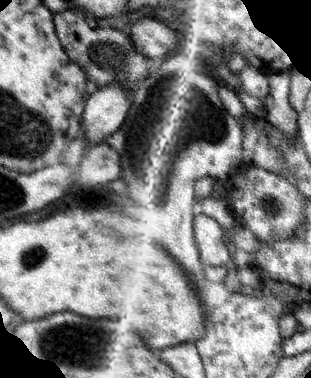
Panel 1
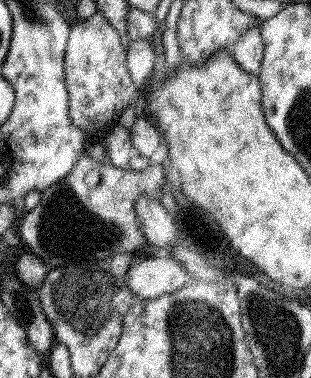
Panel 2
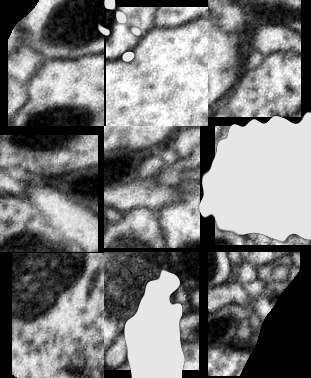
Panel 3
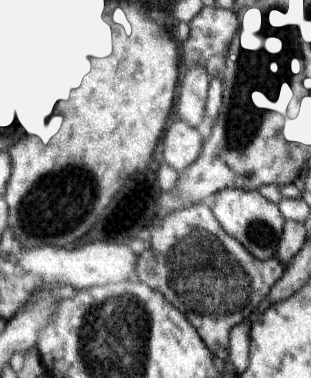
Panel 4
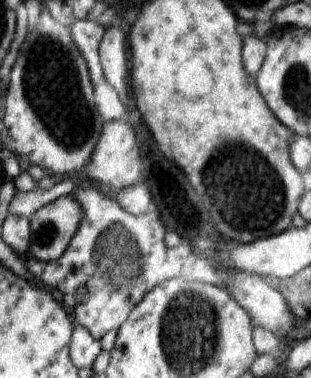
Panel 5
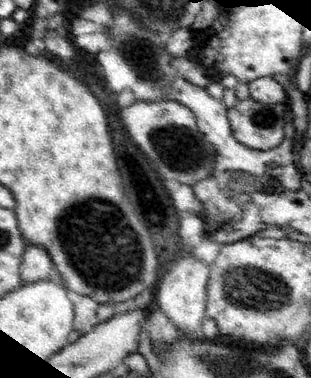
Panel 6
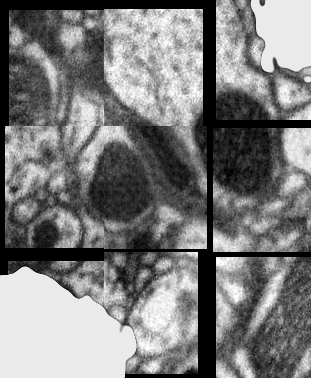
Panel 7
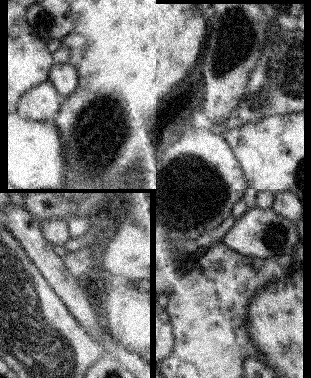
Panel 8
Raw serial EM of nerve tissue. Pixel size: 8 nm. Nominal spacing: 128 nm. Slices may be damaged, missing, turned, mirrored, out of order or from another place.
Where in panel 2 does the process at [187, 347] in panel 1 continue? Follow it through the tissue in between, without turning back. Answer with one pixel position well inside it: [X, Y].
[248, 53]

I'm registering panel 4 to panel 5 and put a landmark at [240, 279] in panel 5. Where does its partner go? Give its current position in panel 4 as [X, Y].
[70, 279]

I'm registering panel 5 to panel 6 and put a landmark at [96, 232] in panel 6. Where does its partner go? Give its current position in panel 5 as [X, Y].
[231, 164]

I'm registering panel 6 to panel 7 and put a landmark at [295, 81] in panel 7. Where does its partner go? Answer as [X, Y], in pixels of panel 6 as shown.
[10, 244]

